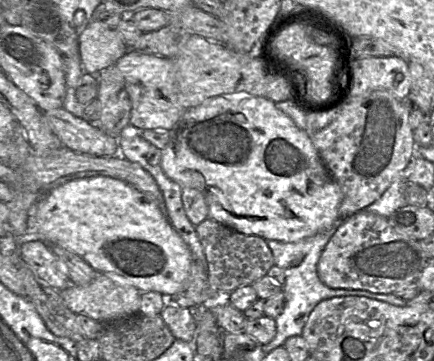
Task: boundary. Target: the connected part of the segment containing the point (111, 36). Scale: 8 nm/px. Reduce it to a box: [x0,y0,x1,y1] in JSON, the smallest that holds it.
[78,20,127,75]

